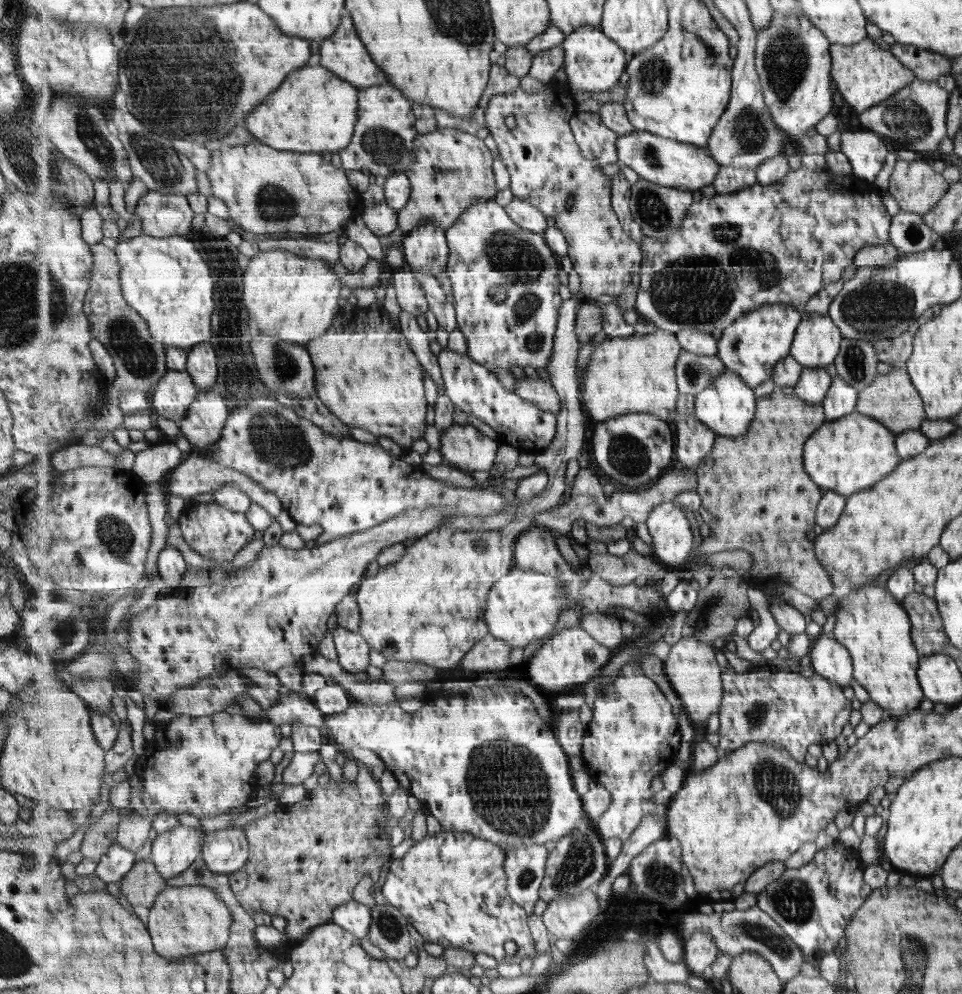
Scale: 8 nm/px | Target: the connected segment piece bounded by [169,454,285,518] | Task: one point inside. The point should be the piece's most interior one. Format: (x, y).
(195, 475)

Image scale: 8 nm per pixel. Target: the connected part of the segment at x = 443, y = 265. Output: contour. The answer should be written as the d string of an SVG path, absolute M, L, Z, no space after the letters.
M427 220L407 235L402 244L404 259L415 273L437 276L449 271L451 251L445 228Z

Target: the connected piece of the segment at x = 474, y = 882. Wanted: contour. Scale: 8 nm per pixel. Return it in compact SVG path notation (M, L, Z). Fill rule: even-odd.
M443 831L435 835L427 835L421 842L413 844L408 851L400 859L390 859L388 874L385 877L385 881L380 888L380 892L383 897L387 899L387 902L392 906L395 906L407 918L407 922L417 931L422 937L424 942L433 942L440 945L443 949L449 947L459 947L460 949L467 949L472 953L485 953L489 956L494 956L497 961L507 962L509 964L521 964L525 958L535 958L537 956L537 946L535 946L535 939L533 938L532 931L530 930L530 924L528 923L527 912L523 905L517 904L513 897L509 896L507 892L507 876L504 868L505 864L505 850L498 844L485 840L483 837L475 836L470 832L459 831Z

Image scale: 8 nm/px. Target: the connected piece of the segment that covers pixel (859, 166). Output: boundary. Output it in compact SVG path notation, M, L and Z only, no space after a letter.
M869 130L845 132L843 152L851 160L852 174L871 183L883 170L883 158L887 154L882 137Z

